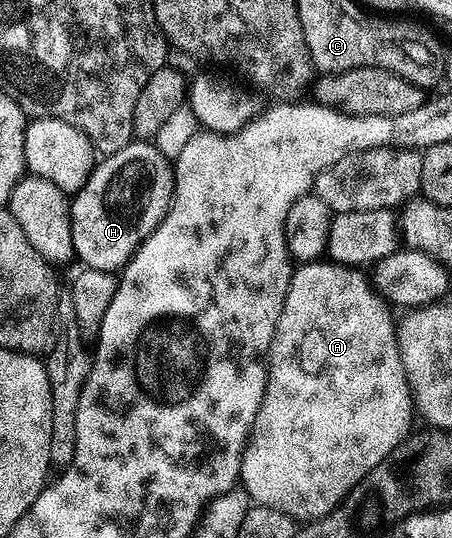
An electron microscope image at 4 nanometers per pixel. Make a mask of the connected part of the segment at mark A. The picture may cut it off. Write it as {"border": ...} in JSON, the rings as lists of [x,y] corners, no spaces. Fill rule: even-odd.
{"border":[[[306,261],[295,266],[290,276],[288,293],[284,297],[284,309],[280,309],[280,321],[276,321],[276,333],[270,342],[270,353],[266,357],[266,388],[254,427],[250,430],[250,438],[242,451],[240,483],[257,506],[280,509],[280,513],[288,513],[288,517],[295,521],[323,519],[329,511],[341,507],[350,490],[406,440],[412,431],[410,422],[416,419],[414,399],[410,395],[410,386],[398,353],[395,316],[390,316],[391,308],[386,300],[374,290],[367,278],[365,280],[362,277],[362,273],[361,270],[343,267],[333,261]]]}

